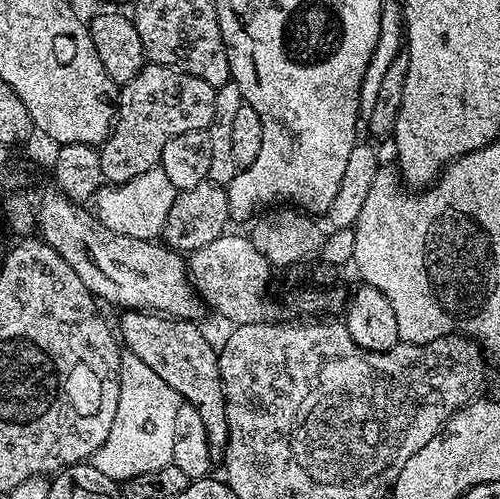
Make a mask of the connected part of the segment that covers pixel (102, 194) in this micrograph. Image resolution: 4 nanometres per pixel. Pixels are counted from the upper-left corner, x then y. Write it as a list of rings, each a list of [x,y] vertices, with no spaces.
[[[160,165],[121,186],[109,184],[98,190],[95,195],[95,213],[104,226],[111,228],[111,232],[119,236],[153,240],[164,231],[167,214],[171,212],[171,204],[178,193],[171,180],[167,180],[167,172]]]

